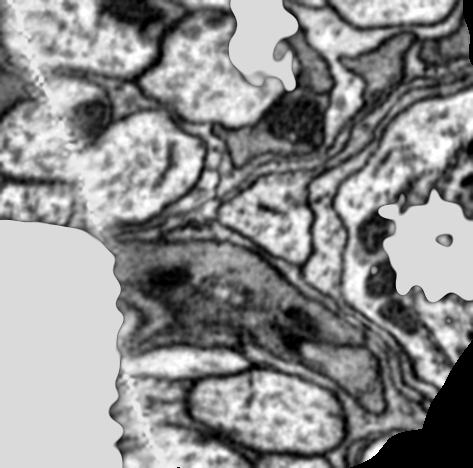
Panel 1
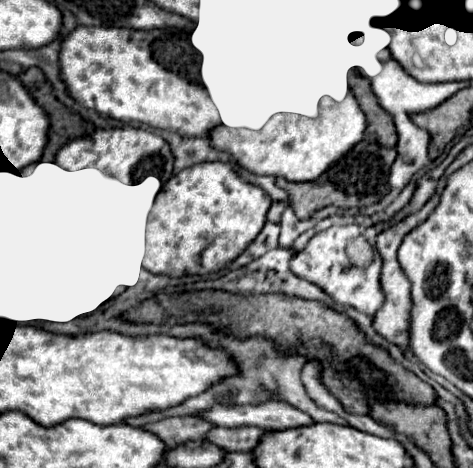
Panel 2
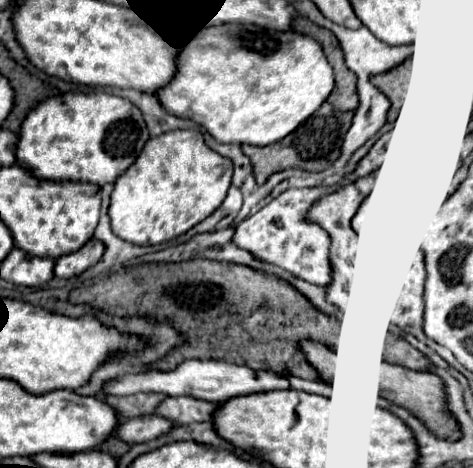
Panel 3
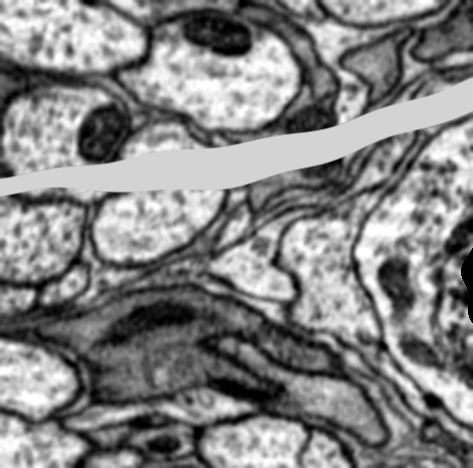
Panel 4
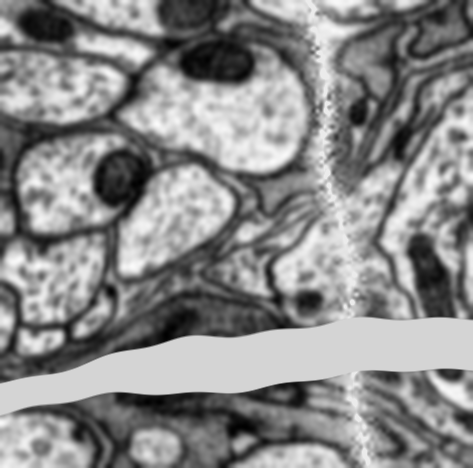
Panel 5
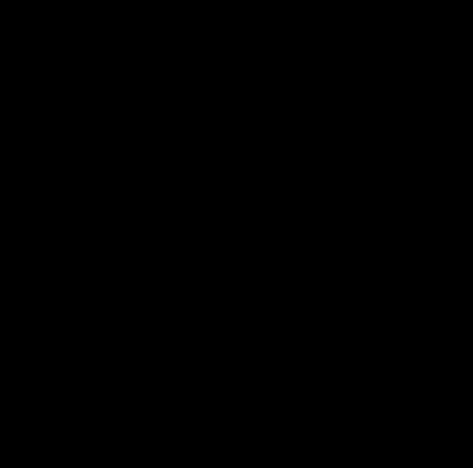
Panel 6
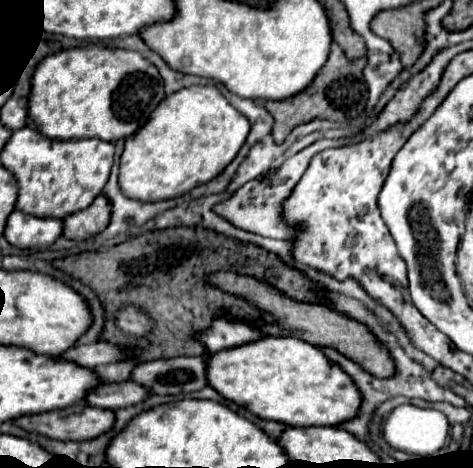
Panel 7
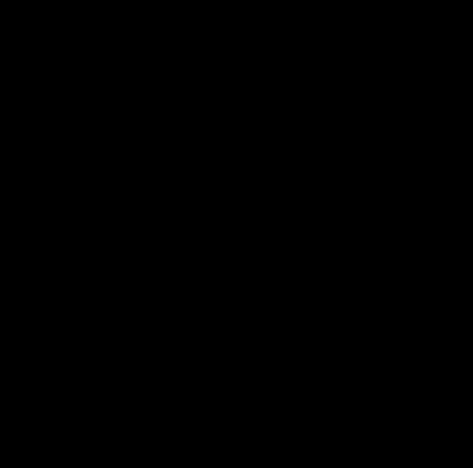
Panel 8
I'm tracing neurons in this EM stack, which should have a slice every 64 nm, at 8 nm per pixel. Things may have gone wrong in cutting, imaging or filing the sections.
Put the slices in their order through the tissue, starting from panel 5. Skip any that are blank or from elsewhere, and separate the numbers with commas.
5, 7, 4, 3, 1, 2

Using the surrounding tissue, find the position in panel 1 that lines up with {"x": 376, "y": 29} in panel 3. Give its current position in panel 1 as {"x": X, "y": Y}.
{"x": 339, "y": 7}

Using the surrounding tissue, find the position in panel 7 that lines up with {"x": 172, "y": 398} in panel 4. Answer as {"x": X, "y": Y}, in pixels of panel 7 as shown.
{"x": 193, "y": 332}

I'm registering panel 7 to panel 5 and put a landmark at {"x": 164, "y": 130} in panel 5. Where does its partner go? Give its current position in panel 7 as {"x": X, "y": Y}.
{"x": 181, "y": 49}

